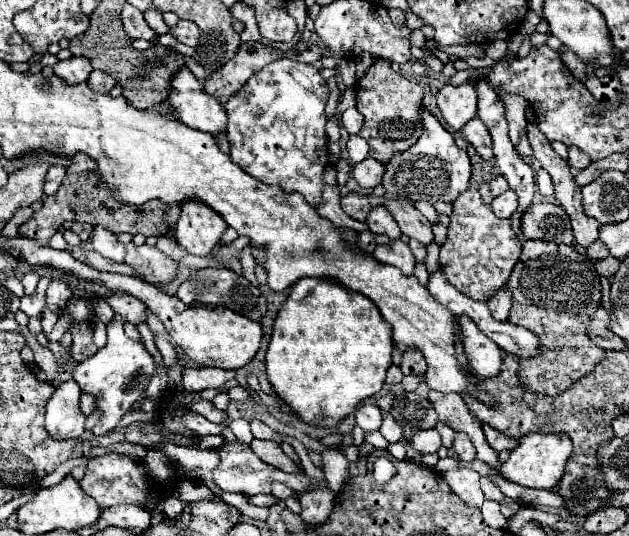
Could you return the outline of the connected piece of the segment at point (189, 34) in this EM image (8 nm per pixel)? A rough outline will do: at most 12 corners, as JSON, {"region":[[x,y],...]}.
{"region":[[179,21],[169,31],[189,47],[199,45],[201,29],[193,21]]}

